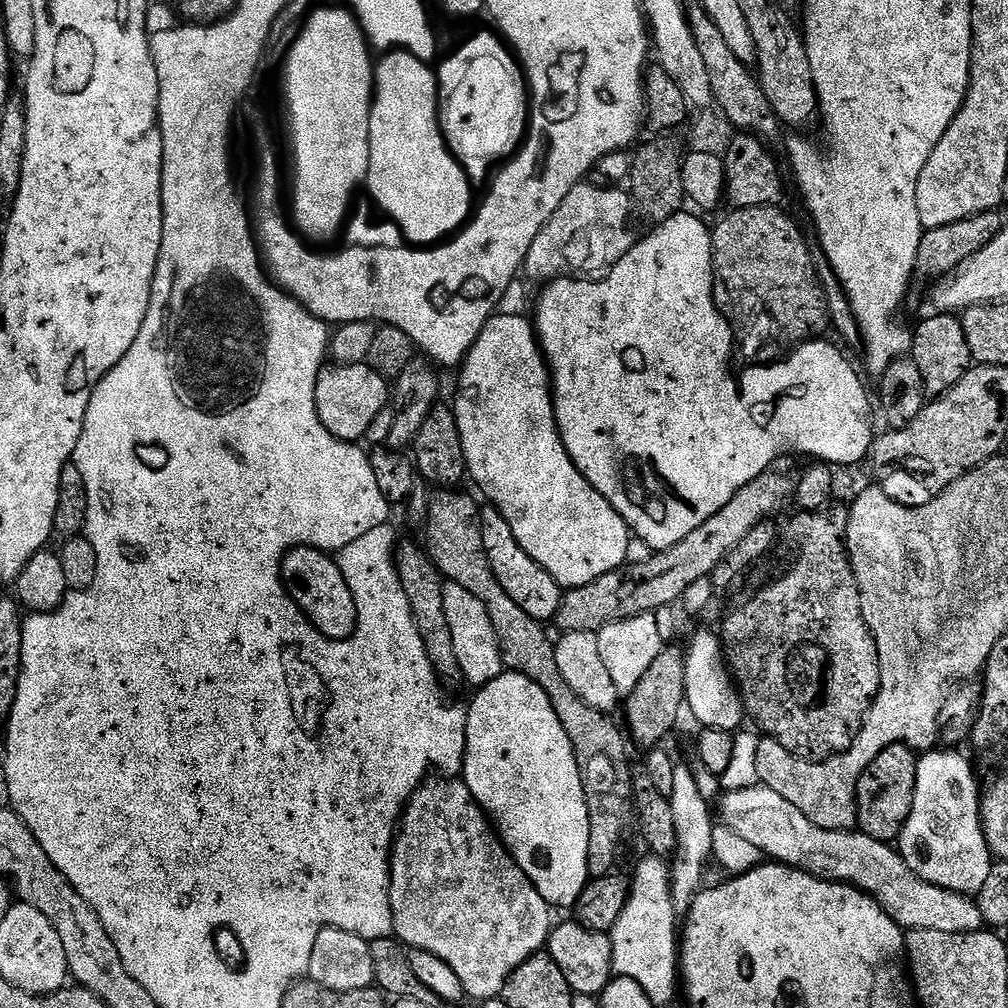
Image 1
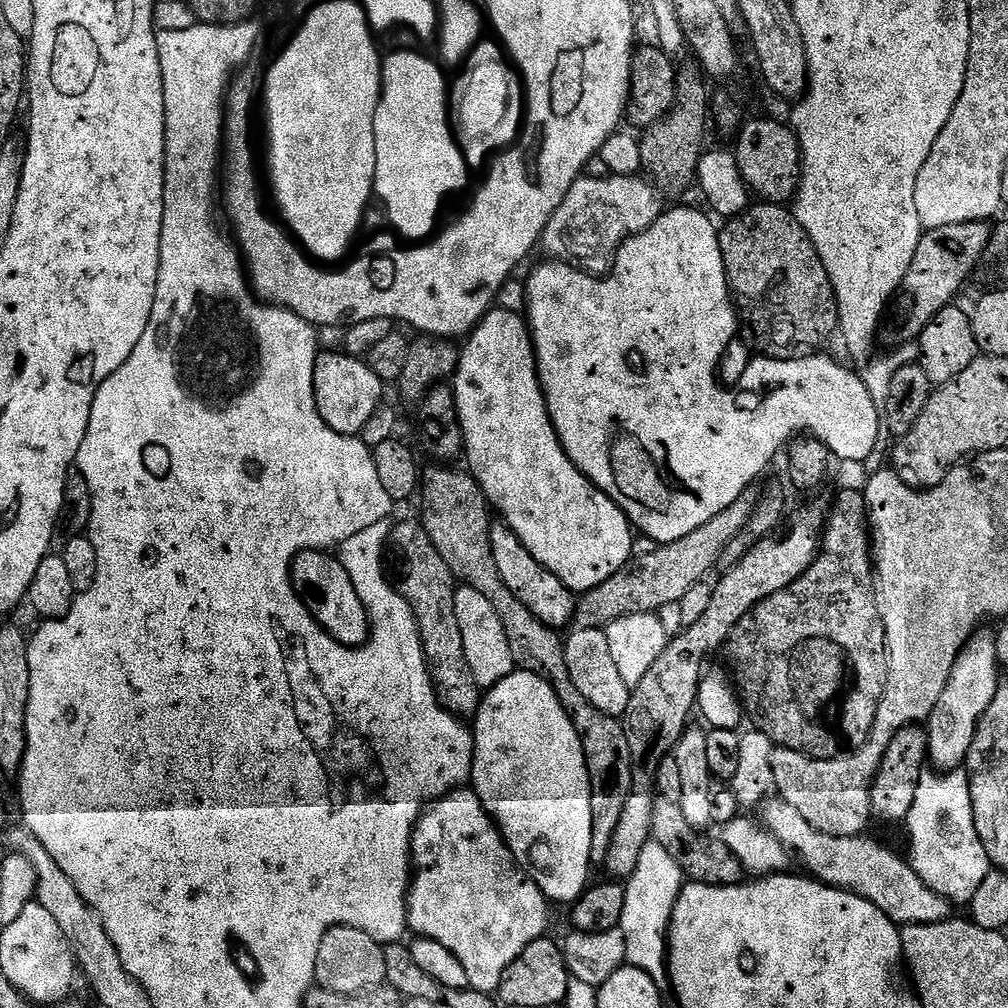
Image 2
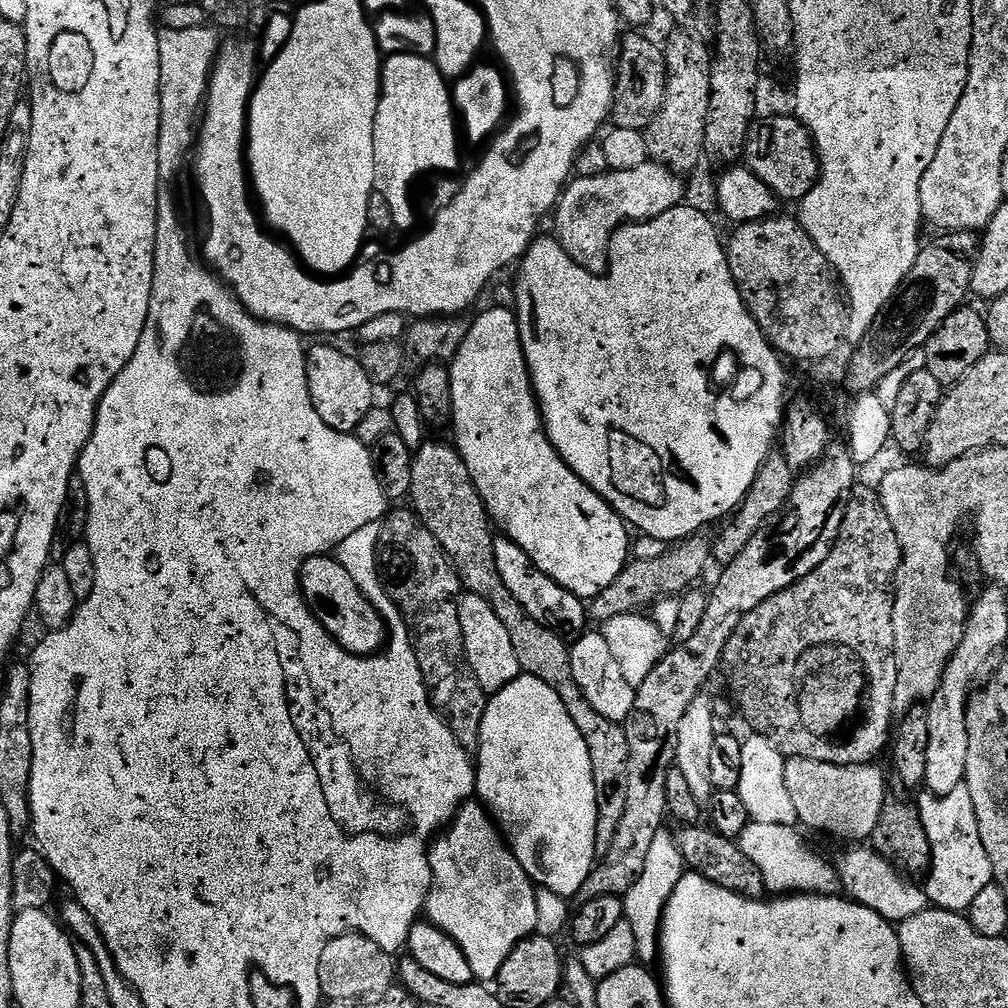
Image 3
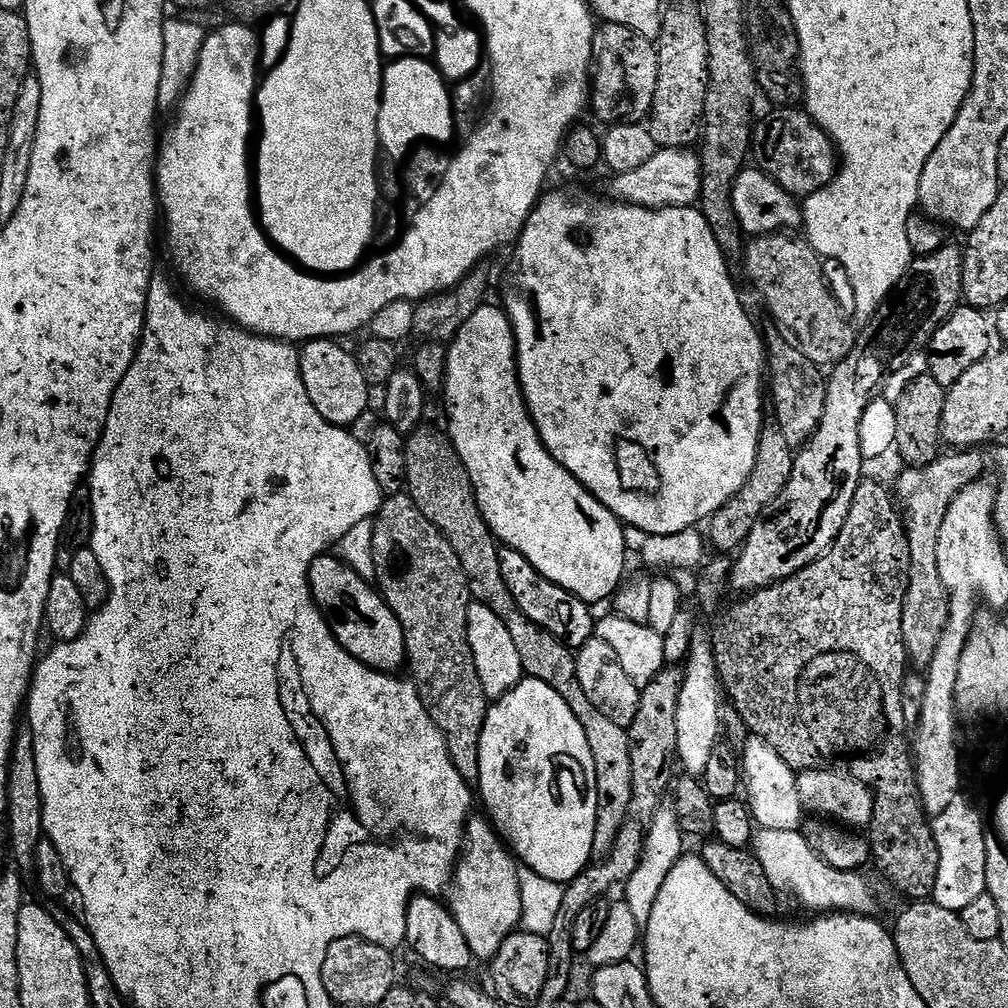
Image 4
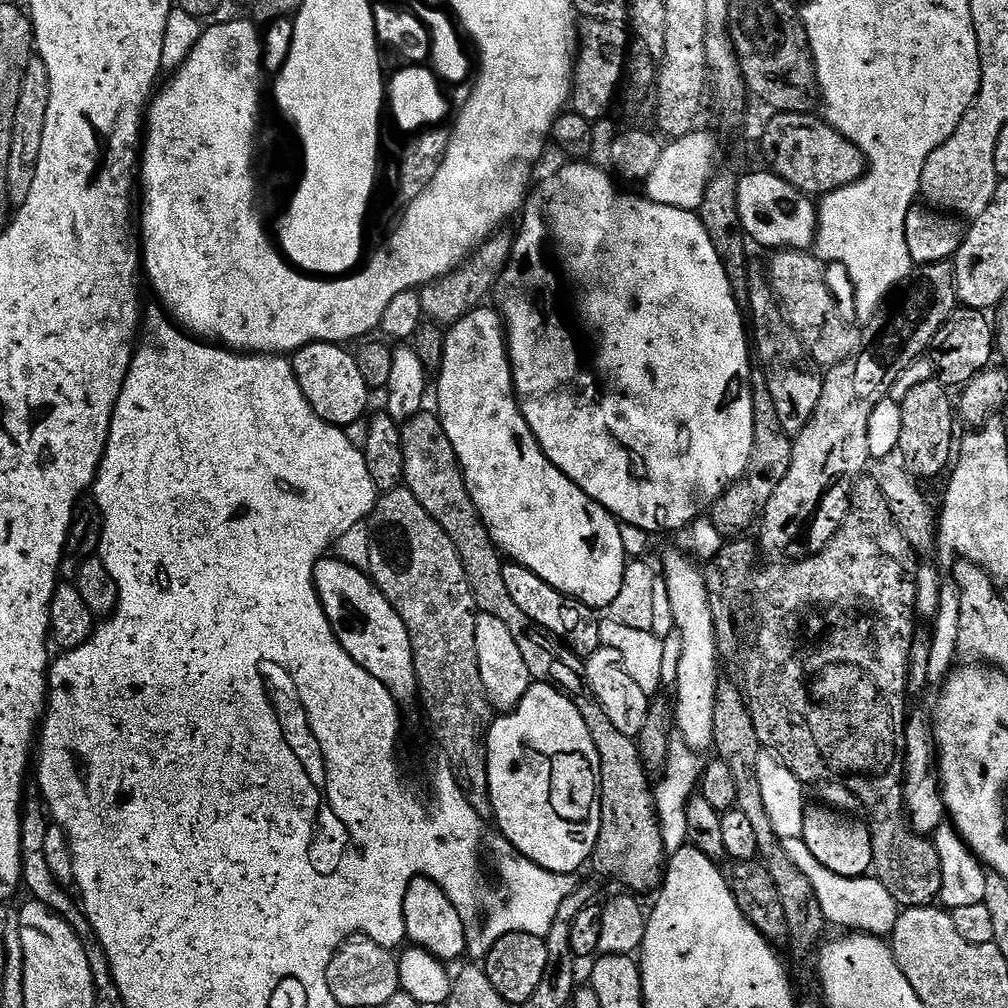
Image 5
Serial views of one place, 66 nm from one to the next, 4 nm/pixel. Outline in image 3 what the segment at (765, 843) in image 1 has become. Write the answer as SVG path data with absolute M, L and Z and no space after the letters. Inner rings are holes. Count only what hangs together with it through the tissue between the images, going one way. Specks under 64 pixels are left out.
M852 846L848 853L841 858L838 863L838 875L843 891L847 893L856 903L866 906L870 910L874 910L882 918L893 922L899 922L906 918L914 918L914 914L924 911L929 907L928 895L924 892L923 887L918 883L915 884L915 879L909 878L899 868L895 868L886 858L882 858L871 847L868 846Z

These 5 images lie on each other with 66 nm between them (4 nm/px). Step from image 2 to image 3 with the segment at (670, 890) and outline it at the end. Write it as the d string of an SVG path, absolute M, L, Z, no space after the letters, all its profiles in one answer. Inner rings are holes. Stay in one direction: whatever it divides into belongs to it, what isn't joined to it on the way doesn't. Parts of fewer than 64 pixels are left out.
M668 830L654 834L654 842L646 857L646 867L642 869L642 878L630 886L622 899L624 901L624 918L634 930L636 939L636 955L645 965L657 963L660 950L660 923L664 921L664 911L668 905L670 894L674 894L674 886L683 878L686 871L683 855L676 844L676 837Z

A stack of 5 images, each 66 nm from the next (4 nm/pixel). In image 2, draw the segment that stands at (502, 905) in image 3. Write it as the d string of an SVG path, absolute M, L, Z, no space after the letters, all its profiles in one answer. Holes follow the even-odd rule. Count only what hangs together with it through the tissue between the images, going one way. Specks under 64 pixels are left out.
M475 791L449 792L425 811L412 832L412 863L415 872L408 890L409 929L416 931L417 937L446 946L462 962L473 992L499 993L502 974L506 974L510 962L530 942L547 933L550 901L520 867Z

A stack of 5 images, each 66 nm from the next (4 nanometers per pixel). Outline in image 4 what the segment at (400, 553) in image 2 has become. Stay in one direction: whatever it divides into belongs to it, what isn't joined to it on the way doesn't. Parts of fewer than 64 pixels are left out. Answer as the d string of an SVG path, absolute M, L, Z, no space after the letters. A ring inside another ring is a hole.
M401 494L387 497L381 503L379 512L374 517L373 526L373 558L376 567L375 583L384 601L394 610L398 622L404 631L404 651L406 668L420 691L422 702L438 730L448 743L450 758L454 762L454 770L462 774L469 782L480 779L480 739L484 723L488 717L490 701L482 690L482 678L478 678L478 670L474 666L474 654L468 641L468 623L466 614L468 605L473 603L472 591L468 589L468 579L462 570L462 562L458 562L458 554L454 554L454 546L446 542L446 538L418 510L411 496Z

